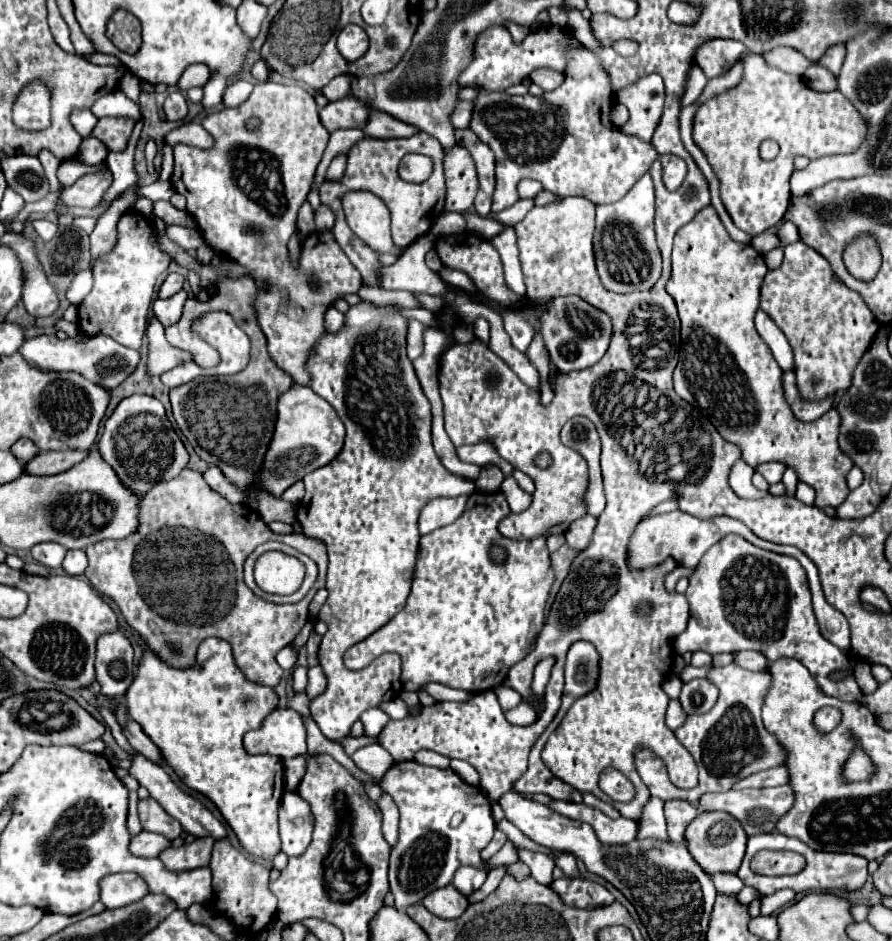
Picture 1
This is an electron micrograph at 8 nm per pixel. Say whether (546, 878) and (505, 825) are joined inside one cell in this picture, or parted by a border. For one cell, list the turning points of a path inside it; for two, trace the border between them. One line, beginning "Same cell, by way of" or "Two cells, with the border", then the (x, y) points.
Two cells, with the border (518, 851), (532, 850), (532, 852), (543, 852), (544, 854), (551, 856), (551, 858), (553, 858), (554, 860)

